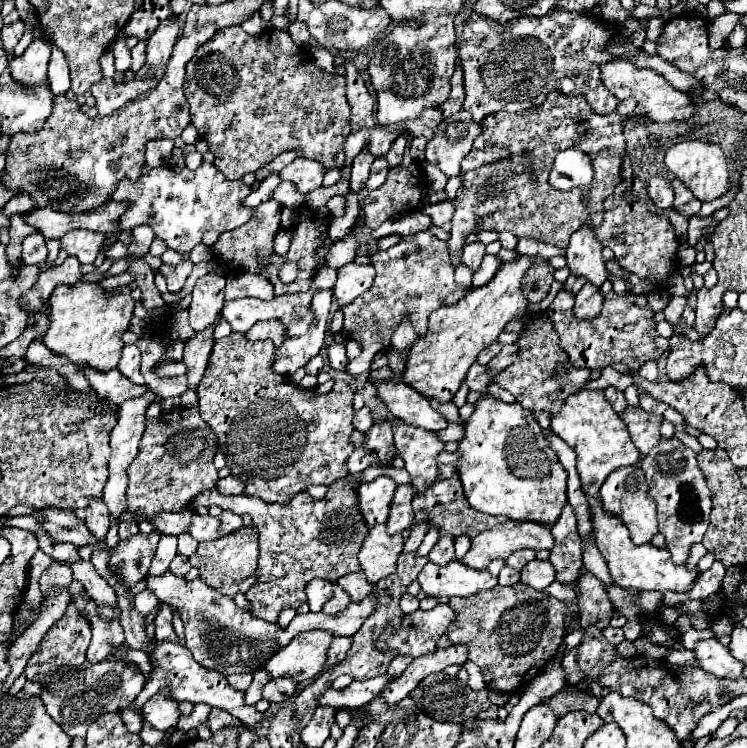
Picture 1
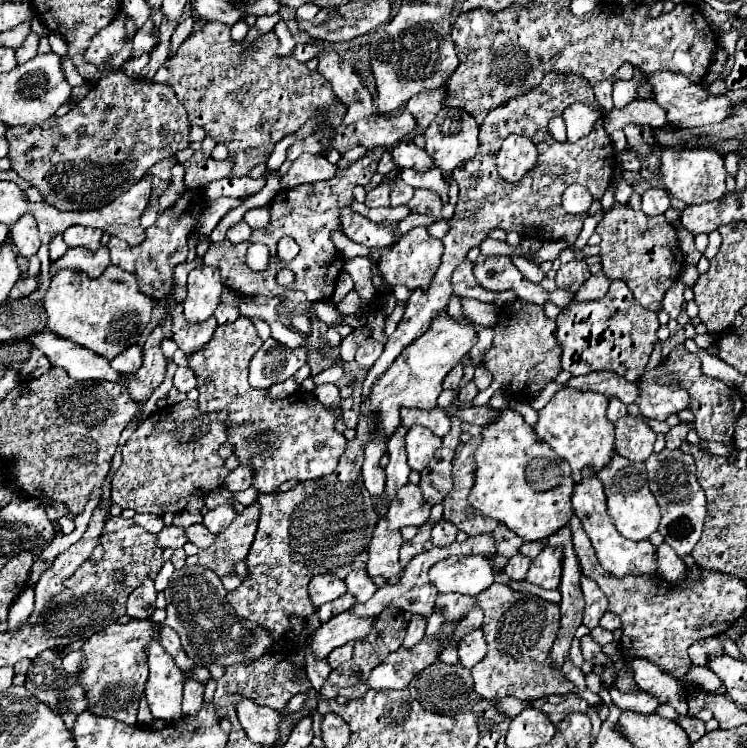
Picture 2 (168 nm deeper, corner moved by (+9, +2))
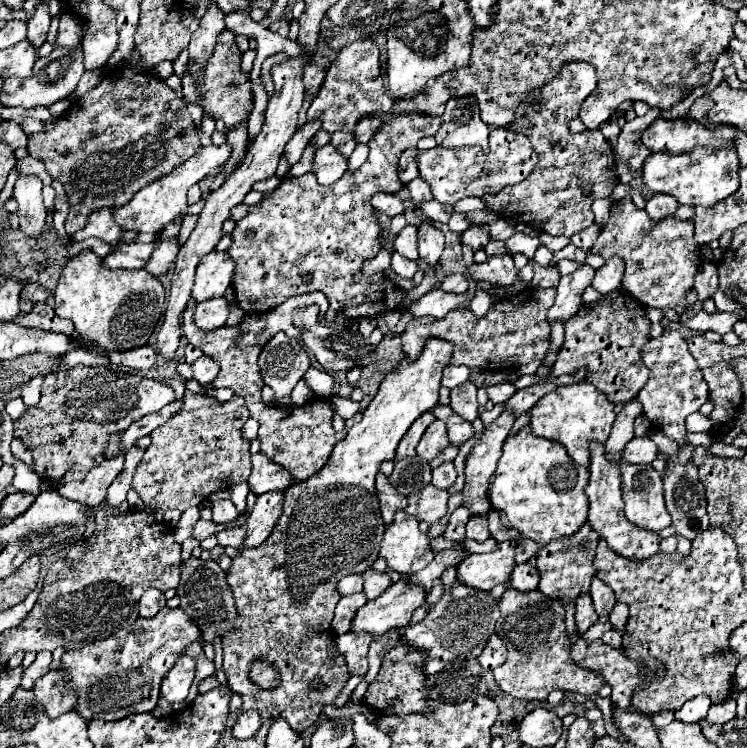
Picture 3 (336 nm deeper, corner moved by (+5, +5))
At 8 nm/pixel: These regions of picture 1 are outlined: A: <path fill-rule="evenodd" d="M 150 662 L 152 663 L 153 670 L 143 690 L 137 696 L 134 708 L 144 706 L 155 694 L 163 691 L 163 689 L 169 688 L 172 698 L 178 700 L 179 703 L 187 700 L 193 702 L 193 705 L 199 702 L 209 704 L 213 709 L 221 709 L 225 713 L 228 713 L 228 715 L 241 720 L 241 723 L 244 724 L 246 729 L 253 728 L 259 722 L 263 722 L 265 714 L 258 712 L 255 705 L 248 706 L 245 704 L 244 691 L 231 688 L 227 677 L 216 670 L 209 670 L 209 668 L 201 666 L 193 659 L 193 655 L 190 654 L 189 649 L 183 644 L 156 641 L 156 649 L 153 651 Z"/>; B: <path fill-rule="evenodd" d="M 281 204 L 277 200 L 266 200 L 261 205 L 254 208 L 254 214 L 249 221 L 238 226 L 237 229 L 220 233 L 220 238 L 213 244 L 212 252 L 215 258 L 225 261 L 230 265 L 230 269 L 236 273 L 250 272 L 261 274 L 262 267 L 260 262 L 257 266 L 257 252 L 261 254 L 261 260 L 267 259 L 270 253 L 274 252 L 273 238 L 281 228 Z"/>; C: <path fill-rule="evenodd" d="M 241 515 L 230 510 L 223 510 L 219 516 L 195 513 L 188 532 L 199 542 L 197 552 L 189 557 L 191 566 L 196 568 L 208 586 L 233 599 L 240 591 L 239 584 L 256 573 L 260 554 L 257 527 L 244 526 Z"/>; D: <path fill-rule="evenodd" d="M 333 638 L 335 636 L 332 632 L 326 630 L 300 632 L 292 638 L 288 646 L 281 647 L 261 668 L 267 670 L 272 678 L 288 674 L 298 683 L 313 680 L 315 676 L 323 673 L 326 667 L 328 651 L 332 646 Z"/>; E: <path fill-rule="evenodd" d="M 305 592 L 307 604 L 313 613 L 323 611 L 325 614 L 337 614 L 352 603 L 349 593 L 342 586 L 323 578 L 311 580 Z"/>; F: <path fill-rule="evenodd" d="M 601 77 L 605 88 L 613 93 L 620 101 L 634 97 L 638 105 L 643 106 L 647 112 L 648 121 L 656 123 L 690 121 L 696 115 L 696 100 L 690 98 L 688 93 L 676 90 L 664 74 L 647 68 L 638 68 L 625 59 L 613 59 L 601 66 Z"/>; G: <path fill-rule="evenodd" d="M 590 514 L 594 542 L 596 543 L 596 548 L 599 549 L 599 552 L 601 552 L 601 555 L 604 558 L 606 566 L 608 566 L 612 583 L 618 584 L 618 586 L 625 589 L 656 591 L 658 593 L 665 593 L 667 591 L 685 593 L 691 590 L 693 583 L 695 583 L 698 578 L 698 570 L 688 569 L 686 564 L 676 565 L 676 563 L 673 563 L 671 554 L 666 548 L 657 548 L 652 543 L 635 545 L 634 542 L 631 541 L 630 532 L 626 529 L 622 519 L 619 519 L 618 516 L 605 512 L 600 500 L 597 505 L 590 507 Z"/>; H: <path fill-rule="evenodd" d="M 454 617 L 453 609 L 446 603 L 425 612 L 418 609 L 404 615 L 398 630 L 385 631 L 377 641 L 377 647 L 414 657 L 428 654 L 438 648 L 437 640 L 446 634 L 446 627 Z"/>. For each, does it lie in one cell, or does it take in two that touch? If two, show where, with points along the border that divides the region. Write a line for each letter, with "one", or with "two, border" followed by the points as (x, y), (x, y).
A: one
B: one
C: two, border (243, 525), (230, 533), (215, 539), (203, 540), (199, 543)
D: one
E: two, border (334, 583), (333, 595), (322, 606), (322, 610)
F: one
G: one
H: one

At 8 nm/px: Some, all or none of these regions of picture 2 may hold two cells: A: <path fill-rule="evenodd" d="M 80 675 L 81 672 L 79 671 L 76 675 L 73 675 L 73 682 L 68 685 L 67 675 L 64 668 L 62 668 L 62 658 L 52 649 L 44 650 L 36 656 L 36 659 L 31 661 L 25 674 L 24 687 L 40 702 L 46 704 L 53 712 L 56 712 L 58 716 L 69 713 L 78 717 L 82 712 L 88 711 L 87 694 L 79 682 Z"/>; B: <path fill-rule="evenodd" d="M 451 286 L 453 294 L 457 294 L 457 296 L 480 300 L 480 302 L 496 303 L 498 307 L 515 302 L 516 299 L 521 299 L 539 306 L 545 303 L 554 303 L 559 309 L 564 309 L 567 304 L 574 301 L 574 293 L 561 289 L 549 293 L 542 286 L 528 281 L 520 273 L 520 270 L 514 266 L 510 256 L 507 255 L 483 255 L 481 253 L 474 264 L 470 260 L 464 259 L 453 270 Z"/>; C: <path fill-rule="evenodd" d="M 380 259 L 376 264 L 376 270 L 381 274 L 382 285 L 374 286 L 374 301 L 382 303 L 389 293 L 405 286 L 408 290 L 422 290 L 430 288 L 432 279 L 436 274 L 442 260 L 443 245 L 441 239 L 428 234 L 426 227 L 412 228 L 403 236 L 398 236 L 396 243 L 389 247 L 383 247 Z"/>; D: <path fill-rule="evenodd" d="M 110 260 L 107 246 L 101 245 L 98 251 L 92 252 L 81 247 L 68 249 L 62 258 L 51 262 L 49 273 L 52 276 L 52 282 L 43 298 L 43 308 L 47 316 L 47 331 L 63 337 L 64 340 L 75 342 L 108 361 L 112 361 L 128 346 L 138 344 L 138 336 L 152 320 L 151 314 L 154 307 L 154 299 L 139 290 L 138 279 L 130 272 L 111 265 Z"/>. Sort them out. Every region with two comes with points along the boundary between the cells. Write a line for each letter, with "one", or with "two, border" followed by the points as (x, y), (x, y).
A: one
B: two, border (473, 264), (473, 276), (482, 287), (492, 290), (510, 289), (518, 298)
C: one
D: two, border (110, 265), (98, 277), (90, 277), (83, 271), (71, 268), (60, 269), (52, 276)

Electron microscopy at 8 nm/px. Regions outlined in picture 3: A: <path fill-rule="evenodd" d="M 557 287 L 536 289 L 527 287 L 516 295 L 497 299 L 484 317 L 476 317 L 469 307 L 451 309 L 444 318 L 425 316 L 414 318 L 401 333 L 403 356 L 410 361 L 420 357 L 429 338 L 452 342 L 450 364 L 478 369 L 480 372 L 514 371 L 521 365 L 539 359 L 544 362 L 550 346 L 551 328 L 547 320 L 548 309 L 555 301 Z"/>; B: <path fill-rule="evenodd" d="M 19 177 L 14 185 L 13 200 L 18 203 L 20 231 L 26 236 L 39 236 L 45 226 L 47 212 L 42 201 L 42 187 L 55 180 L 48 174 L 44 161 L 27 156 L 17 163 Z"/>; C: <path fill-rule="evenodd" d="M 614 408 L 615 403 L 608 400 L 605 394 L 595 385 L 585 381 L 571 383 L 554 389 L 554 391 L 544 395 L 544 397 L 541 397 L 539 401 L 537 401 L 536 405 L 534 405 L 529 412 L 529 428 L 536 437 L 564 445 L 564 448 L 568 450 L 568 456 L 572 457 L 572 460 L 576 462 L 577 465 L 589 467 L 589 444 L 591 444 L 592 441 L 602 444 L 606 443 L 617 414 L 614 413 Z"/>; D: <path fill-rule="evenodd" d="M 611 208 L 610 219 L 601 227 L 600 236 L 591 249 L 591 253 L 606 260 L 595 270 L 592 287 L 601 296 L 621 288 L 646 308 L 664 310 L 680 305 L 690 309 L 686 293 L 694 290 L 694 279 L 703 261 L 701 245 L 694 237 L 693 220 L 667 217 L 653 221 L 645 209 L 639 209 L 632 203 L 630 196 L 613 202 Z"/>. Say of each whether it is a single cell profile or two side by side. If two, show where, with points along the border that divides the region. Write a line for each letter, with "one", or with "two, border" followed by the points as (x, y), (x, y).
A: one
B: two, border (19, 176), (22, 174), (34, 174), (44, 185)
C: one
D: two, border (607, 260), (613, 255), (618, 255), (623, 260), (624, 271), (621, 278), (621, 287)

